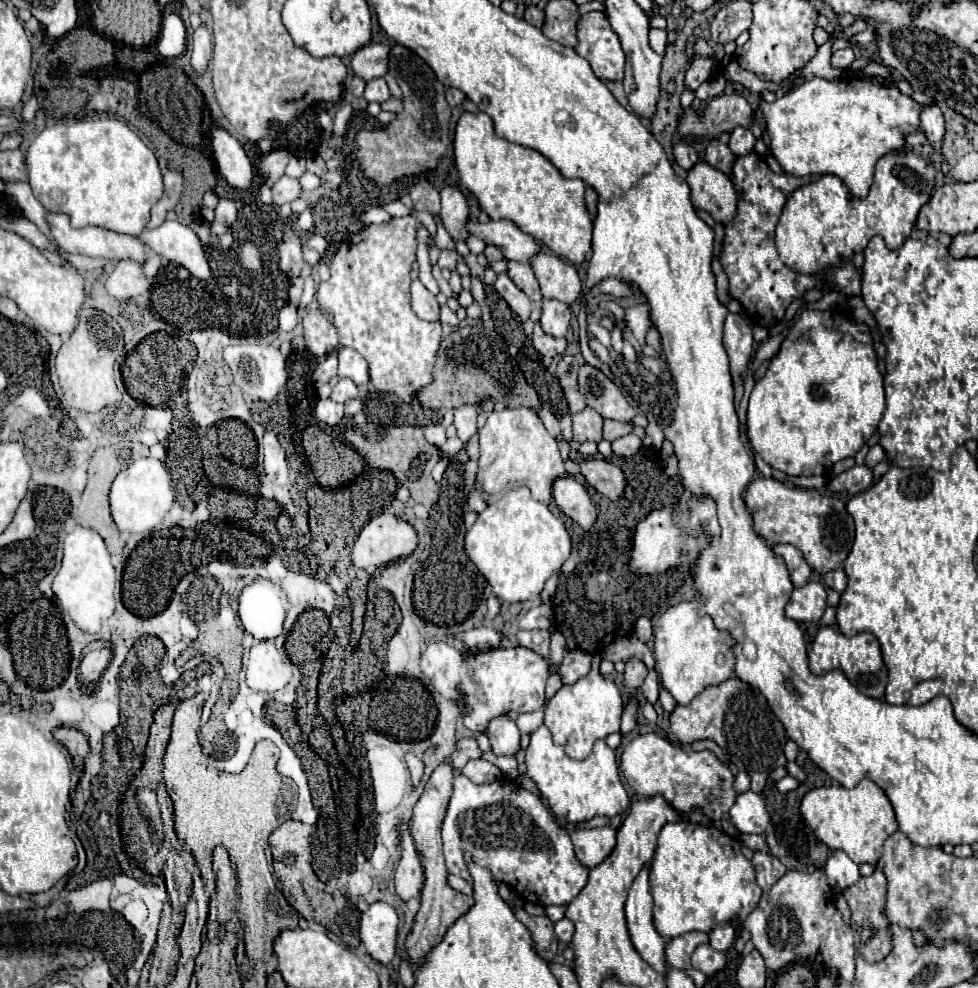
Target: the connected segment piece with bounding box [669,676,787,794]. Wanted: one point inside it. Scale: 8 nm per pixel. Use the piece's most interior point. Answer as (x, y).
(734, 715)

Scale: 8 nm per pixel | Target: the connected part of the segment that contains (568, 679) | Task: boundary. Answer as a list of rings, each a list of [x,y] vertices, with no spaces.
[[[571,650],[559,664],[555,674],[559,674],[563,684],[575,684],[579,678],[589,674],[589,666],[591,666],[591,656],[587,652]]]

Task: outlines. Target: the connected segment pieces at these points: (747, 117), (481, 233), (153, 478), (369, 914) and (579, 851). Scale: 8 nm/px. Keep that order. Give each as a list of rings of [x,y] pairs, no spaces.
[[[723,94],[709,102],[699,118],[691,108],[683,110],[679,118],[679,134],[697,134],[697,136],[713,136],[717,138],[721,132],[733,132],[737,126],[749,128],[753,122],[753,112],[747,100],[741,94]]]
[[[467,218],[465,228],[471,236],[477,236],[485,244],[497,246],[507,260],[529,262],[529,258],[541,250],[539,244],[529,234],[521,232],[511,220],[489,220],[483,224]]]
[[[139,458],[127,470],[119,472],[111,486],[111,514],[121,532],[157,530],[175,502],[175,490],[167,466],[157,458]]]
[[[385,902],[371,904],[369,910],[361,916],[359,938],[373,960],[381,964],[389,964],[393,960],[397,924],[399,924],[397,912]]]
[[[611,826],[591,830],[569,830],[569,838],[575,846],[577,860],[587,868],[601,864],[615,848],[617,830]]]

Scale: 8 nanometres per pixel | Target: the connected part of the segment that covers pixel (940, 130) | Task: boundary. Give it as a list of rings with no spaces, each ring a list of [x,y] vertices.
[[[923,104],[921,110],[921,128],[927,134],[931,146],[937,150],[943,144],[943,134],[945,134],[945,122],[943,122],[943,112],[937,104]]]

